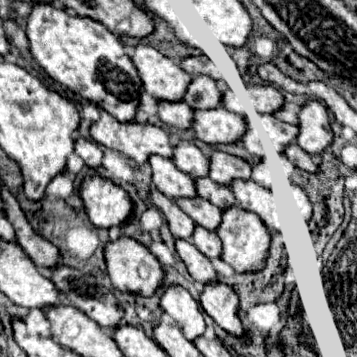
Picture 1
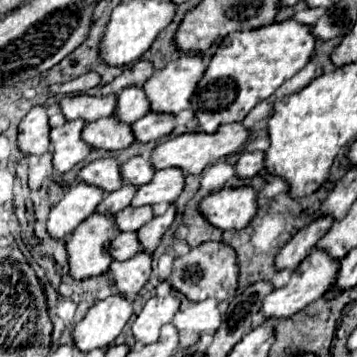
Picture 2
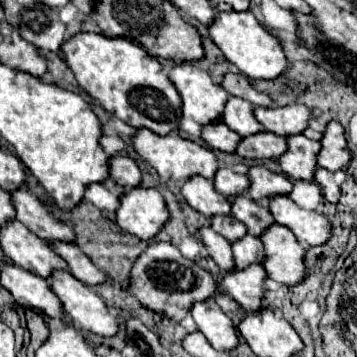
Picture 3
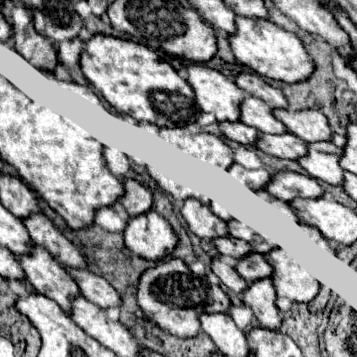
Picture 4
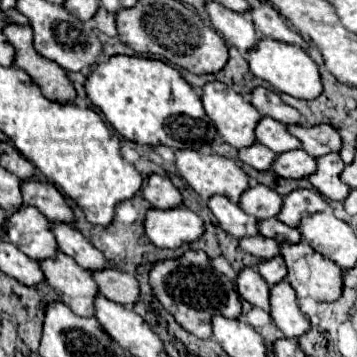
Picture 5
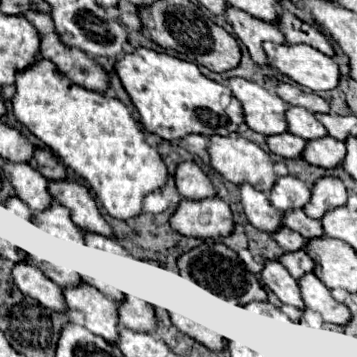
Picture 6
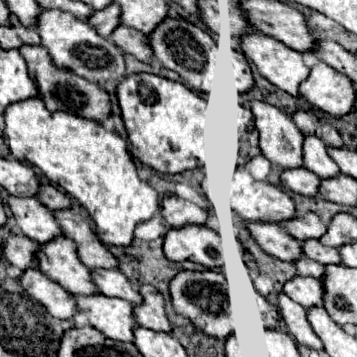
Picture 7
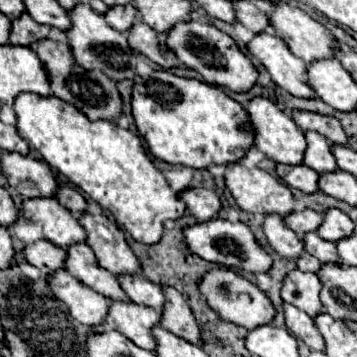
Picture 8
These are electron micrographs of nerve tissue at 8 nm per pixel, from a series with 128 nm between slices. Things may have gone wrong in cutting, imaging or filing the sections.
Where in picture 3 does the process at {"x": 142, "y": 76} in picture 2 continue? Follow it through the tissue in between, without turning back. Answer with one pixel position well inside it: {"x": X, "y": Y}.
{"x": 236, "y": 85}

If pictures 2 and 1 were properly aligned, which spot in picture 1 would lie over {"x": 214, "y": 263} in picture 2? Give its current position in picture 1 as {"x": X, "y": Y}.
{"x": 138, "y": 263}

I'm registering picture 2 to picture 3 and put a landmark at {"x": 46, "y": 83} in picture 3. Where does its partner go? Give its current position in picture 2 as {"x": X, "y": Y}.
{"x": 312, "y": 84}

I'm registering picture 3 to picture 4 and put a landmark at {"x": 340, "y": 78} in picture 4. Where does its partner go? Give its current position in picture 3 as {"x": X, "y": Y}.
{"x": 335, "y": 80}

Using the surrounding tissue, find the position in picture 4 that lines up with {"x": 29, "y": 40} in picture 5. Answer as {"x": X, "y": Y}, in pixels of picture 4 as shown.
{"x": 36, "y": 23}

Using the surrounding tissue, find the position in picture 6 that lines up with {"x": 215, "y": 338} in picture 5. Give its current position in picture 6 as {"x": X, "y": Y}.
{"x": 216, "y": 347}

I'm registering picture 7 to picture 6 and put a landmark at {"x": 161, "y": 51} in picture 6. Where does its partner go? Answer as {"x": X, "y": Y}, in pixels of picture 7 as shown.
{"x": 146, "y": 64}

